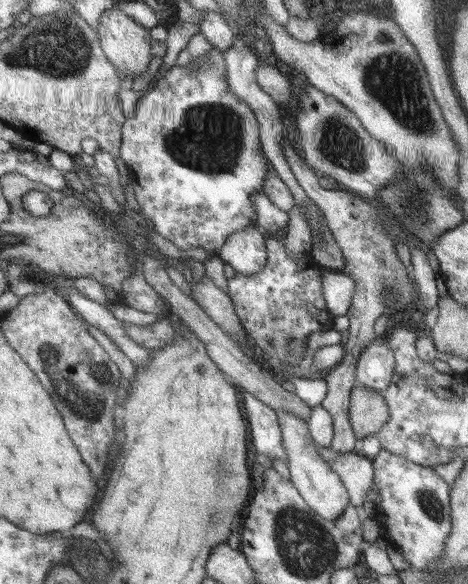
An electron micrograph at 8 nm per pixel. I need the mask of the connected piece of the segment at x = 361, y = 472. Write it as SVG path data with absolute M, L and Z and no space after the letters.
M315 443L315 448L340 477L350 496L350 504L354 507L361 507L365 493L374 484L375 472L371 458L366 457L359 450L339 453L333 451L330 446L323 447L317 443Z

